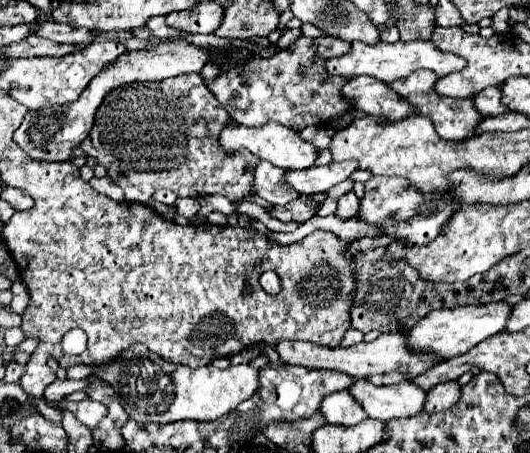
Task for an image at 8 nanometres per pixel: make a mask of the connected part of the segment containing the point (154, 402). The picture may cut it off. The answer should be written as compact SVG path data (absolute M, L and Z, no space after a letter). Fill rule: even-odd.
M133 345L111 369L93 371L101 379L107 379L117 393L123 393L129 417L141 423L173 423L181 419L215 421L259 389L259 371L251 365L231 365L229 369L207 365L189 369L185 365L161 361L161 357L155 357L145 345Z

